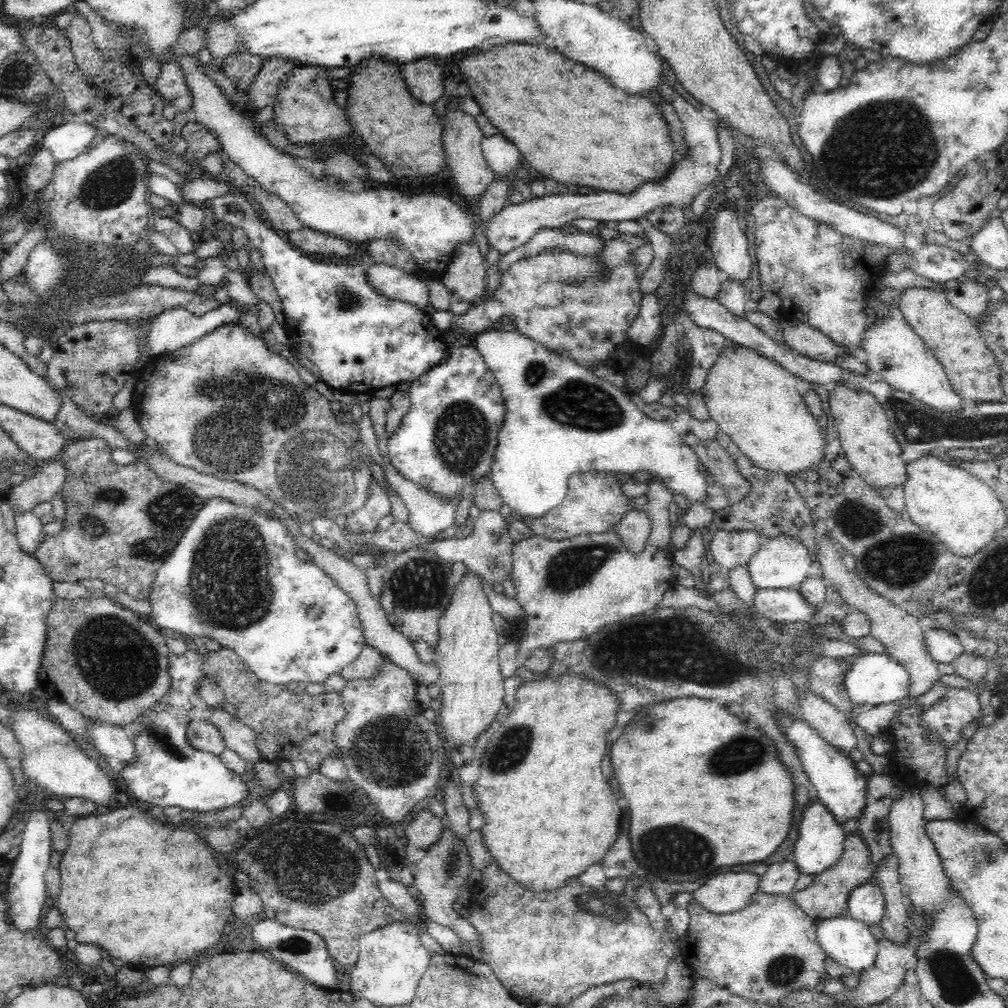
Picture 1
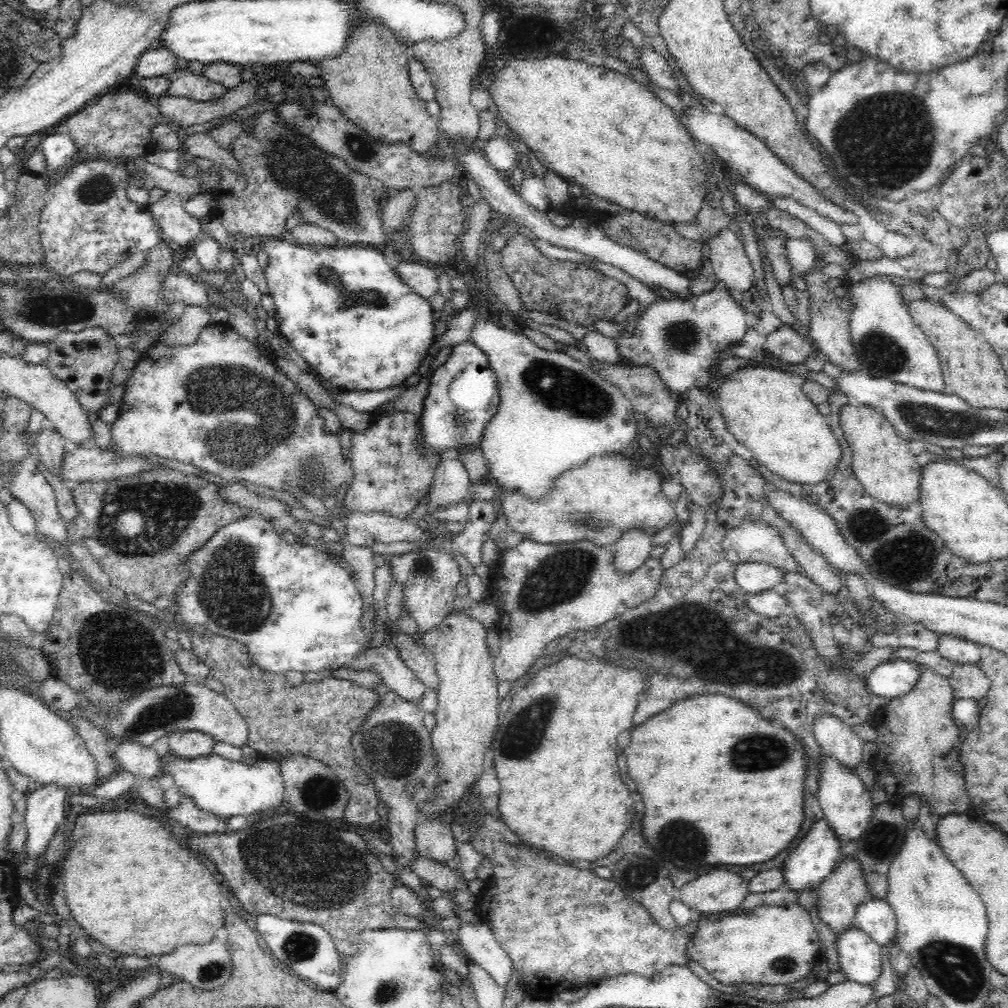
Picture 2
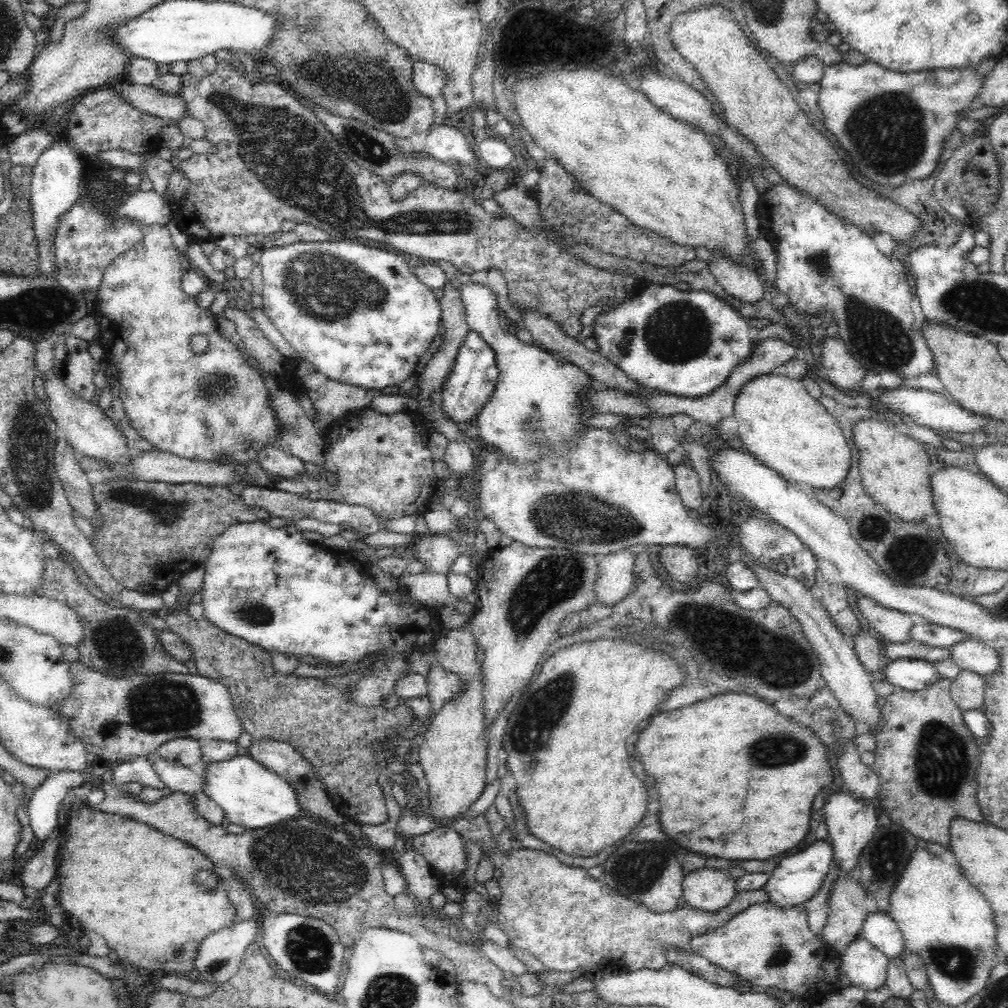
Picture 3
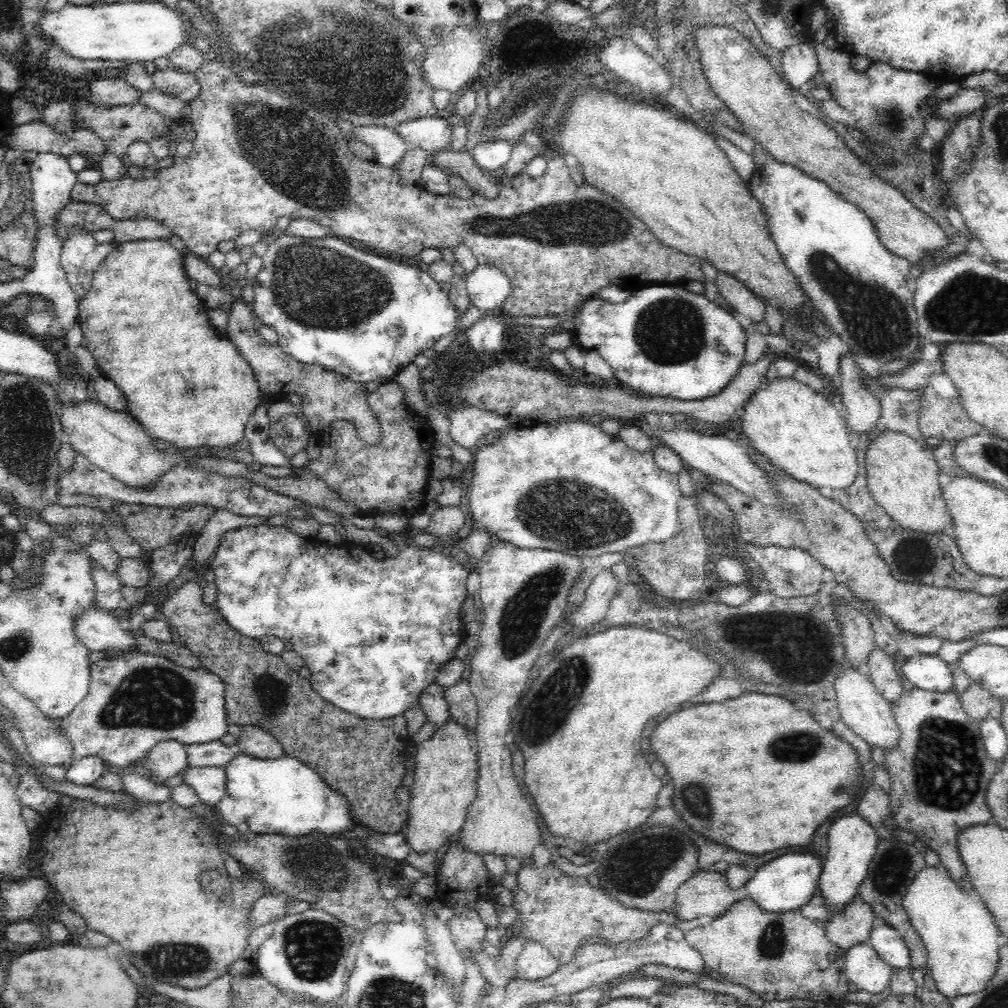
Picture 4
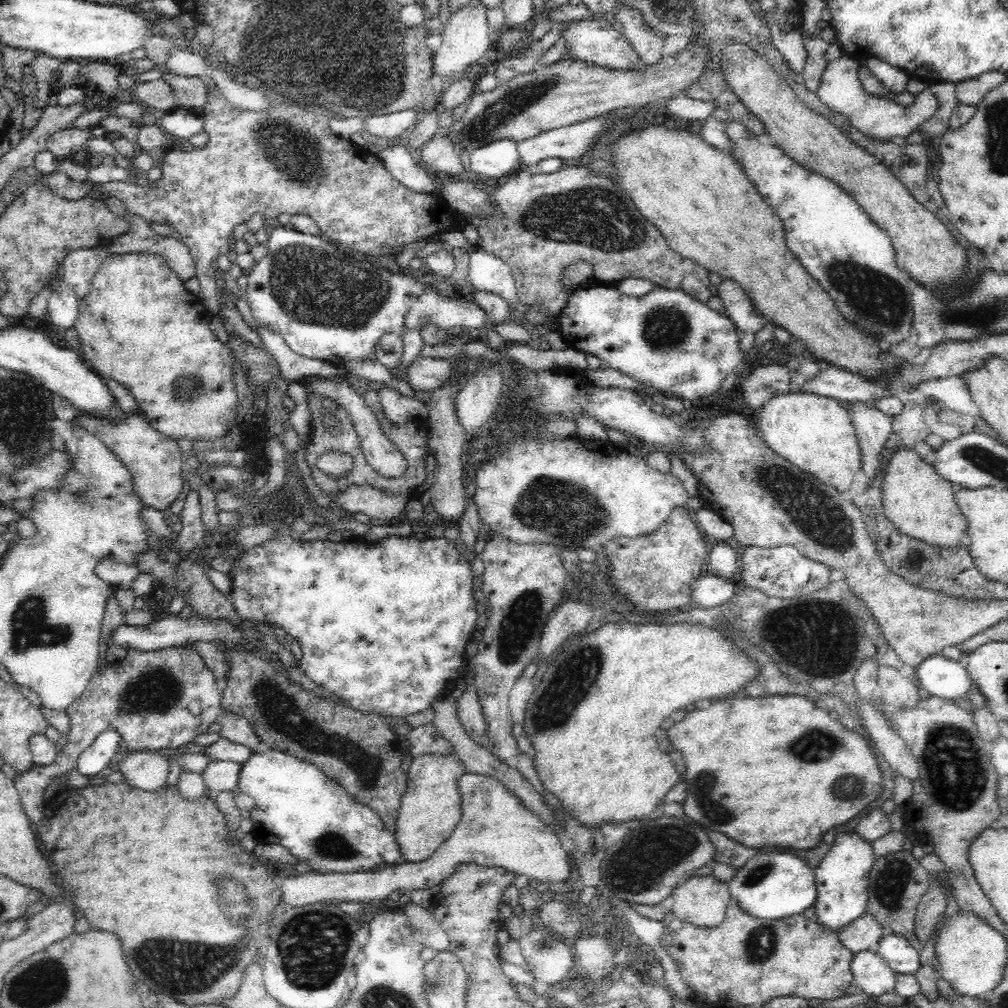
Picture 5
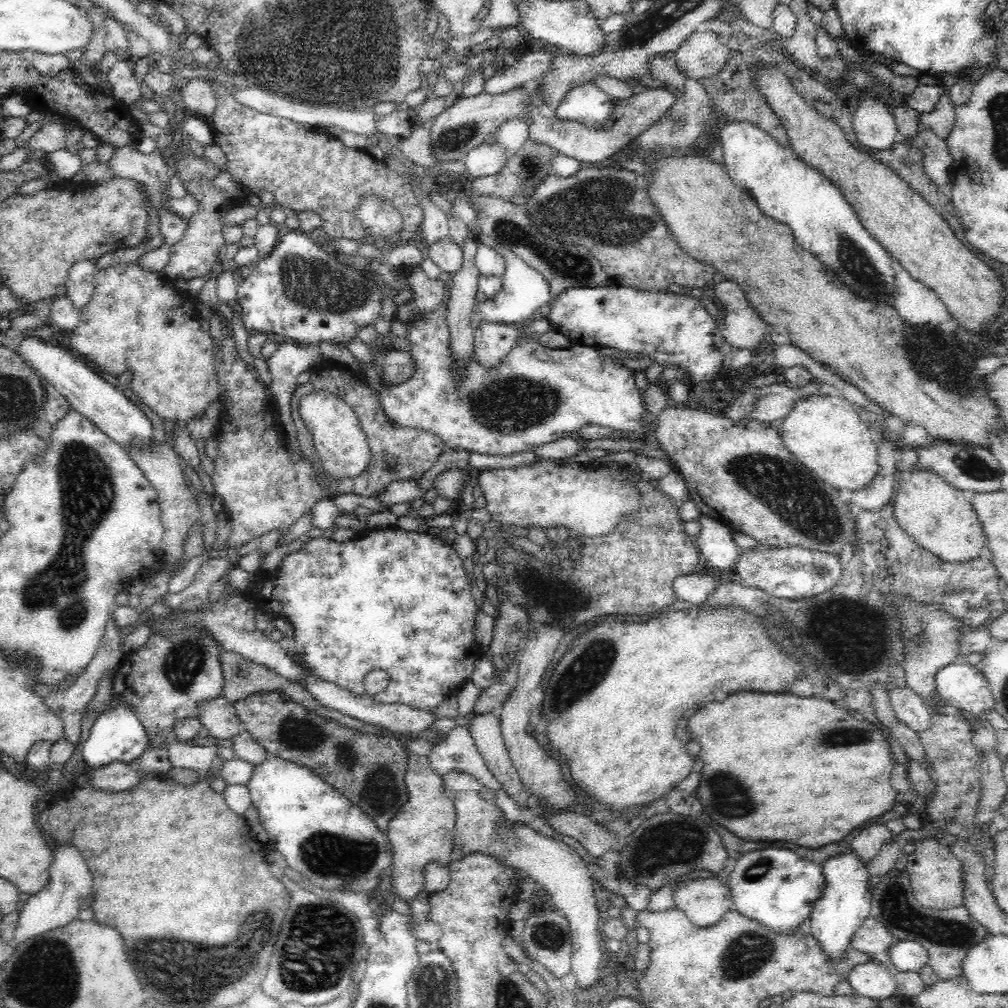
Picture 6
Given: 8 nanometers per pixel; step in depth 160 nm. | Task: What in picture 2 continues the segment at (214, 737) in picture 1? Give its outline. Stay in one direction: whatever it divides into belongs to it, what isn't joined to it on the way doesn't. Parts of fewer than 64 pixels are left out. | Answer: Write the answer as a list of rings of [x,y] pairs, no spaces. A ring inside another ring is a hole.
[[[178,731],[169,738],[169,754],[181,758],[195,759],[214,753],[216,740],[212,735],[200,731]]]

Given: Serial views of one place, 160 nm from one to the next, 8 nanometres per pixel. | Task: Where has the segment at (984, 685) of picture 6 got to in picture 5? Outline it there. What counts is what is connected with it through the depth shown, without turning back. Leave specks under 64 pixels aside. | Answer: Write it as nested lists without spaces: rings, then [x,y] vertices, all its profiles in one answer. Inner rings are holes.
[[[932,656],[915,668],[913,679],[929,696],[963,702],[972,684],[963,661]]]

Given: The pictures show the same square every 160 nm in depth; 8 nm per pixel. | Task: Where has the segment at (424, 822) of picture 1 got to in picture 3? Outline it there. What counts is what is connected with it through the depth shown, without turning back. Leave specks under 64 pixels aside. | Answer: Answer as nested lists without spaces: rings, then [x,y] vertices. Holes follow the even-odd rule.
[[[436,827],[426,834],[412,838],[413,848],[423,854],[438,874],[450,880],[458,880],[464,870],[463,842],[461,836],[451,827]]]

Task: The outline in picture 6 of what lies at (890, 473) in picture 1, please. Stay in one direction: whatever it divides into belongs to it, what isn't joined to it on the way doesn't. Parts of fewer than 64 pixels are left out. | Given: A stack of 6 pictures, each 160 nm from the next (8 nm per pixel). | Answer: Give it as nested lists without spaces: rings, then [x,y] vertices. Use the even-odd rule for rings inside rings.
[[[914,466],[909,469],[908,475],[909,479],[906,480],[897,478],[890,500],[900,529],[938,560],[966,563],[982,554],[987,547],[987,541],[979,517],[965,493],[925,468]]]

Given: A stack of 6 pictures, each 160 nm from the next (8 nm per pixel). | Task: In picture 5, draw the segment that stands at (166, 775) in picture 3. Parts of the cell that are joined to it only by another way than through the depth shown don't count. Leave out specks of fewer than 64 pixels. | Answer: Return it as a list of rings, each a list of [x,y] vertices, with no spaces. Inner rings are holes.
[[[230,761],[208,762],[201,773],[204,788],[212,793],[237,790],[240,764]]]

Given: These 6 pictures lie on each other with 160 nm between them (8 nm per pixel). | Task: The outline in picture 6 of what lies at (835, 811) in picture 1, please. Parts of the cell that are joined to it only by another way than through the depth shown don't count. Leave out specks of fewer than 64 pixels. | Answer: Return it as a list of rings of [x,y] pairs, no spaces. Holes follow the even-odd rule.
[[[850,848],[842,856],[836,856],[823,862],[824,890],[822,896],[815,900],[811,915],[811,933],[820,943],[821,950],[829,955],[830,962],[839,962],[847,951],[852,935],[860,928],[860,924],[870,916],[871,891],[868,869],[861,862],[855,851]]]

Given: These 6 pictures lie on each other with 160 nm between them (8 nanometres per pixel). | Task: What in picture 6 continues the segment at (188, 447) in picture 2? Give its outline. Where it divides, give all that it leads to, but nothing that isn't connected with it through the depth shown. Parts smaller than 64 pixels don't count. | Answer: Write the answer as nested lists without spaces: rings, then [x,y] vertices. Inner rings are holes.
[[[119,262],[98,269],[93,280],[92,298],[80,309],[79,324],[72,329],[72,351],[90,366],[108,373],[130,371],[130,387],[138,394],[150,411],[156,412],[169,426],[202,418],[213,402],[220,402],[220,385],[217,379],[213,337],[202,331],[203,320],[196,307],[196,300],[188,292],[175,287],[176,279],[150,271],[138,262]]]

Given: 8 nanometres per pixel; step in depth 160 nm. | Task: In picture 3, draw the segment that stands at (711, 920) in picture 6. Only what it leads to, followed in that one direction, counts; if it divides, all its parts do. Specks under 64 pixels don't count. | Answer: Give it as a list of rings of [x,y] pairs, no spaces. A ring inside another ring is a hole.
[[[701,868],[684,878],[681,898],[695,909],[716,912],[734,900],[736,885],[737,879],[726,870]]]

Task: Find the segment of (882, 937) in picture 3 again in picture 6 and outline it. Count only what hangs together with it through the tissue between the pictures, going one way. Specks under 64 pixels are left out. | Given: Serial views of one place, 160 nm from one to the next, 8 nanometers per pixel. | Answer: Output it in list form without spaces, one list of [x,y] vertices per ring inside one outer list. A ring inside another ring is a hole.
[[[895,940],[887,948],[888,963],[893,970],[917,973],[928,962],[928,953],[913,940]]]

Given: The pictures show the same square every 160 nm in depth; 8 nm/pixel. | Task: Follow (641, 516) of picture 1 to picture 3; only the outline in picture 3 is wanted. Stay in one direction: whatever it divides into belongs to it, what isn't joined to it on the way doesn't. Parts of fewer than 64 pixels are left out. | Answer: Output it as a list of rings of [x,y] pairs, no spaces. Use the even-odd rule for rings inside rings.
[[[629,549],[604,556],[598,569],[596,599],[600,604],[615,604],[633,588],[636,554]]]

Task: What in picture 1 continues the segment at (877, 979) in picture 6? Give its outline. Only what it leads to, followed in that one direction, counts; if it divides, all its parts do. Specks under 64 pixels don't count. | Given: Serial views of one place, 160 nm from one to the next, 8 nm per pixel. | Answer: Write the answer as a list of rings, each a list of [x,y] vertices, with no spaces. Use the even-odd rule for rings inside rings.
[[[844,912],[843,915],[834,919],[818,920],[816,923],[816,941],[823,949],[824,954],[841,964],[845,970],[865,972],[875,963],[876,954],[879,951],[877,940],[870,933],[868,925],[852,918]]]

